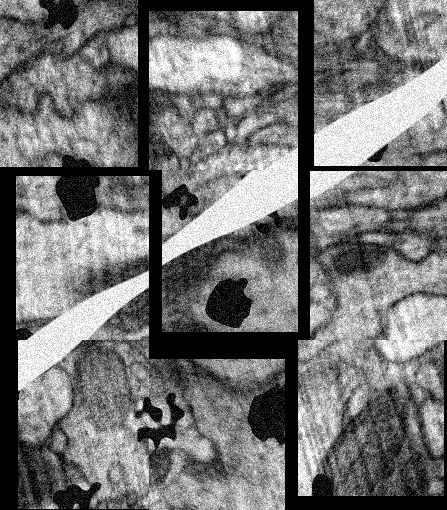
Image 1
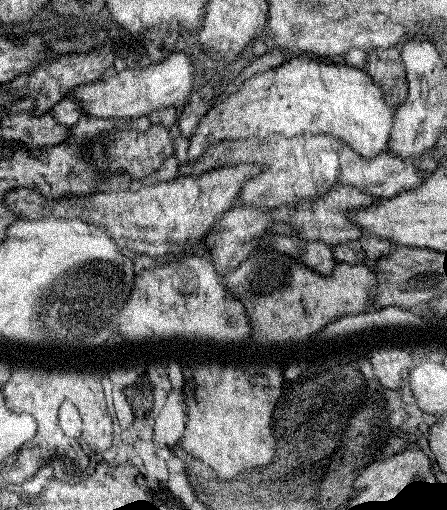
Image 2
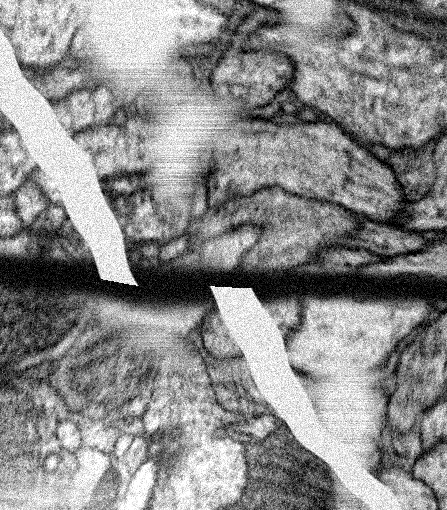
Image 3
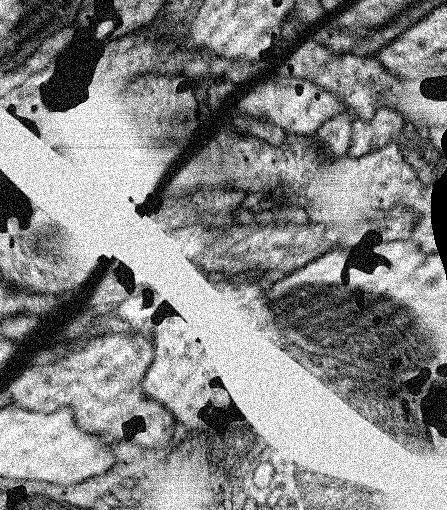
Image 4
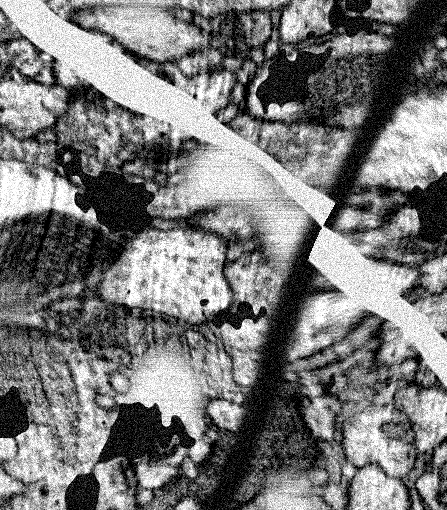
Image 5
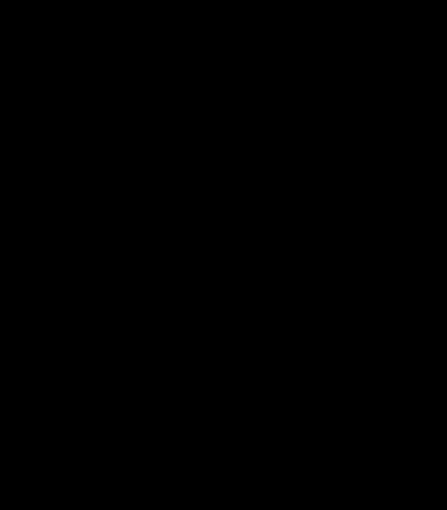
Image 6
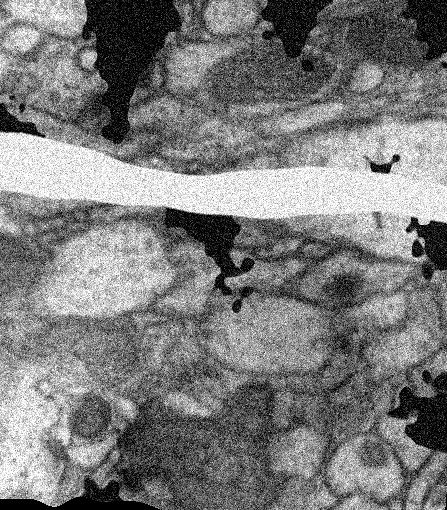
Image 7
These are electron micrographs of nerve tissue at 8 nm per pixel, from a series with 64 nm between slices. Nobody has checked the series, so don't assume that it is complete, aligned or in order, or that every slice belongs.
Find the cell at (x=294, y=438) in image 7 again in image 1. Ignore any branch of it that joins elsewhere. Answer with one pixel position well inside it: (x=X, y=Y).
(x=439, y=422)

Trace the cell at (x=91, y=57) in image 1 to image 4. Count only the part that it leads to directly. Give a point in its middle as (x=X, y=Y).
(x=338, y=138)

